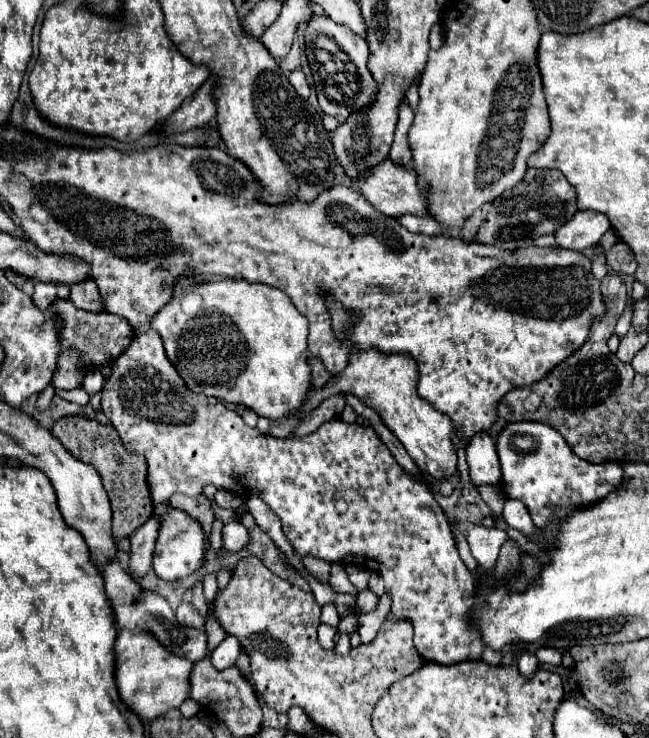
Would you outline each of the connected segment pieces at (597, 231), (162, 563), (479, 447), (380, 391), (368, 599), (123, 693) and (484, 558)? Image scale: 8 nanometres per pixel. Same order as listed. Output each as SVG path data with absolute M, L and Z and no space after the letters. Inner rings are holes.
M576 212L570 222L562 224L556 232L556 246L568 248L568 250L586 250L598 244L604 232L610 230L610 222L600 212Z
M170 508L172 516L164 516L160 520L158 536L156 536L156 548L152 556L152 568L158 578L162 580L180 580L194 572L198 572L204 566L206 558L206 534L202 530L202 524L190 516L184 510Z
M488 432L474 434L472 442L466 446L466 460L470 466L472 484L498 484L500 482L500 462L496 454L496 444Z
M368 348L368 350L350 350L350 360L348 360L348 366L340 372L340 374L334 374L326 386L322 388L314 388L310 394L308 394L308 400L306 400L306 412L312 412L314 408L320 406L322 400L334 396L334 394L354 394L360 398L360 402L364 402L366 406L370 406L372 410L378 412L378 416L382 418L382 422L396 434L396 438L404 444L404 448L408 450L408 454L414 458L414 462L422 462L422 460L428 460L426 464L426 472L428 474L434 474L434 476L442 476L442 470L444 470L444 476L452 476L456 472L456 446L454 446L454 434L452 434L452 420L434 410L426 400L422 400L416 392L416 382L418 382L418 368L416 368L416 362L412 356L408 354L384 354L380 352L378 348Z
M364 590L356 596L356 608L360 612L370 612L376 608L376 604L378 604L378 596L374 596L370 590Z
M120 630L116 638L116 684L120 698L136 712L144 722L164 714L170 708L178 708L190 692L192 662L170 654L148 630Z
M476 526L474 530L468 532L468 544L472 550L472 556L478 558L478 564L486 570L492 570L496 566L498 560L498 552L500 546L508 540L506 530L502 528L484 528L484 526Z

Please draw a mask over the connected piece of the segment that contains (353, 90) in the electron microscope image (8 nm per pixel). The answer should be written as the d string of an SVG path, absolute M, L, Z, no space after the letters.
M312 14L306 24L306 56L314 76L314 88L318 94L318 102L324 114L336 116L338 120L348 118L350 110L360 110L376 98L376 82L366 70L368 60L368 44L364 38L354 34L348 26L340 26L330 20L330 16Z

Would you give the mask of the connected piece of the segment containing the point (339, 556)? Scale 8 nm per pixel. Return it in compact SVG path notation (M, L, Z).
M156 330L134 336L130 346L112 362L112 374L102 388L102 408L110 424L116 426L124 448L146 456L154 502L166 502L174 492L198 496L206 484L238 492L244 498L258 494L280 516L282 530L298 556L310 554L344 564L364 562L370 572L376 572L378 566L378 574L386 580L386 590L392 594L390 614L414 624L414 646L424 660L456 664L482 656L484 640L470 618L476 604L476 576L460 562L450 524L440 506L436 506L430 486L414 480L398 466L372 426L332 418L304 438L262 436L216 398L188 390L168 360Z

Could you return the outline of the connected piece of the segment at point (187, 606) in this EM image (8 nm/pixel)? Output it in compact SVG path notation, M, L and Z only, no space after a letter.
M182 602L176 610L176 618L180 624L184 626L192 626L192 628L204 628L204 618L200 616L200 612L190 604L190 602Z

